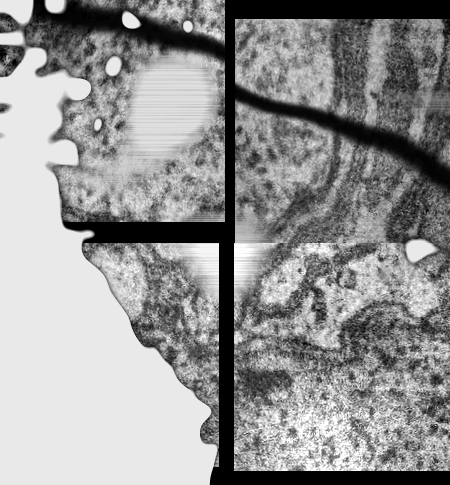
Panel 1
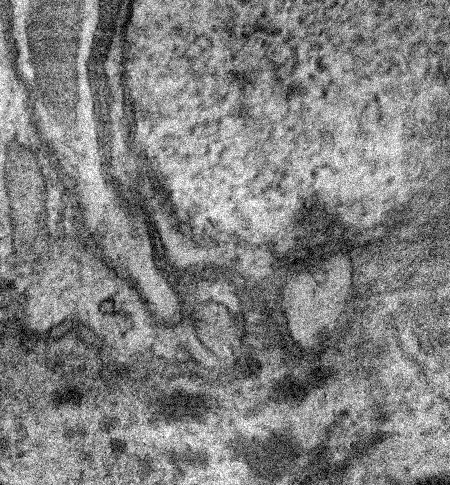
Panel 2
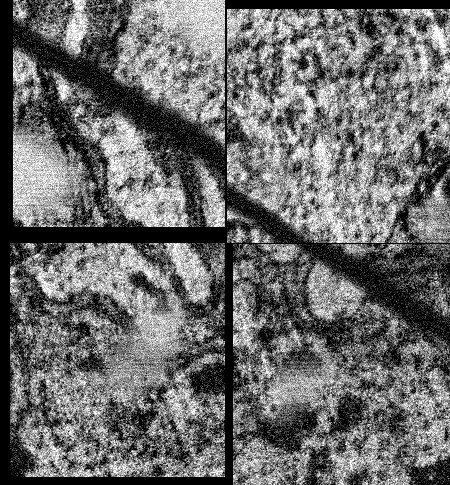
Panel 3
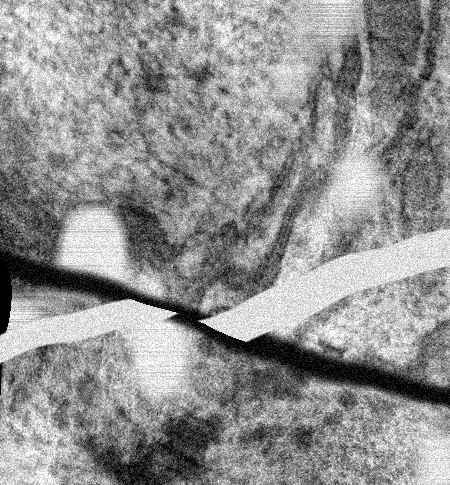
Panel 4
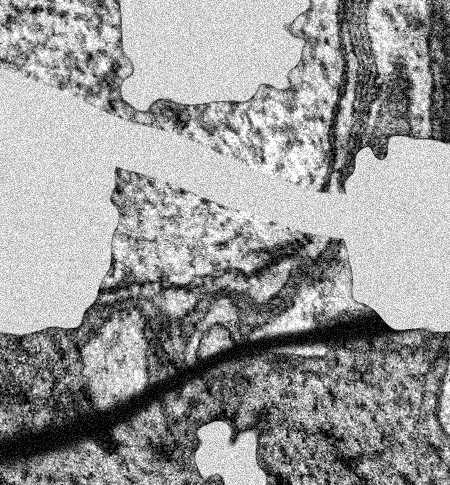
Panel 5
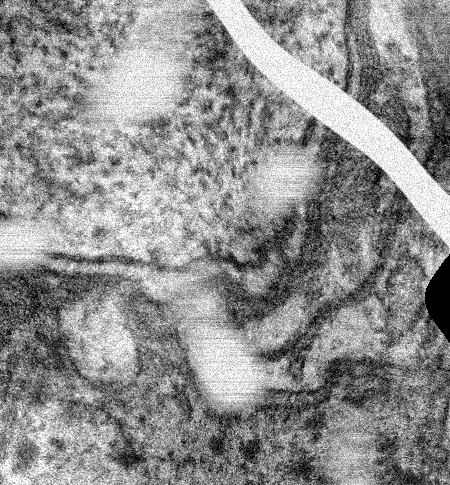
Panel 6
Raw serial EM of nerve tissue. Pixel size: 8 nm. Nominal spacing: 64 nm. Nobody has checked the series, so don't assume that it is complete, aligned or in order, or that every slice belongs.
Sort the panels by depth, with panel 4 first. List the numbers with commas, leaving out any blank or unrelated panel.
4, 2, 3, 1, 5, 6

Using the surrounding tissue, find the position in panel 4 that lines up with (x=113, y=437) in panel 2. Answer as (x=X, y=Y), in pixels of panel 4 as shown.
(x=339, y=410)

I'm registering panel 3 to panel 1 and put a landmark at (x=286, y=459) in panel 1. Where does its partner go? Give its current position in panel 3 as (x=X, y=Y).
(x=193, y=452)

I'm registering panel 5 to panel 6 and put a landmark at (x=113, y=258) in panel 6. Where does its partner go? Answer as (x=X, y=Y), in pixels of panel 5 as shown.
(x=127, y=284)

